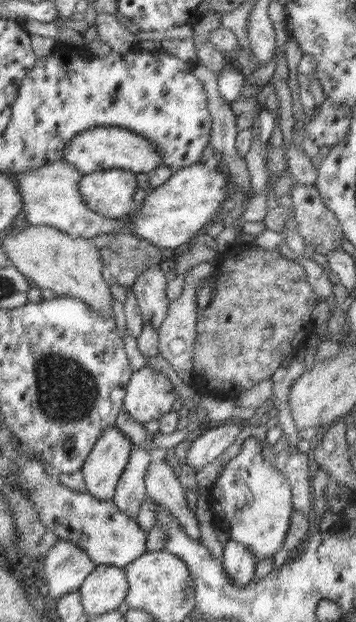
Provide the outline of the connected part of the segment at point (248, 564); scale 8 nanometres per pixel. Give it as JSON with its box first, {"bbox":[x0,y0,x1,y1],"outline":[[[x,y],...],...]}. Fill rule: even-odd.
{"bbox":[221,539,257,587],"outline":[[[229,539],[225,544],[221,561],[225,574],[235,585],[243,587],[254,580],[257,560],[255,554],[244,544]]]}

